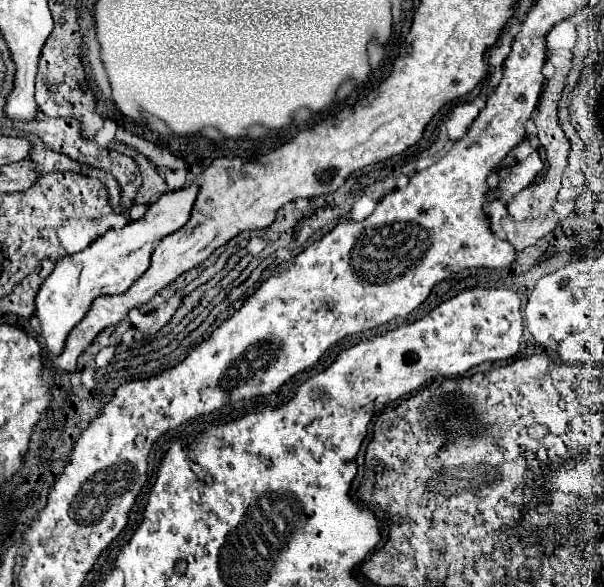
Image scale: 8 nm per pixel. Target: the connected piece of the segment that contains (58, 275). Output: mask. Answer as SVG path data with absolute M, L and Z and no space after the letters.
M190 183L180 191L170 191L160 195L156 203L152 203L146 215L138 221L124 225L122 229L110 229L106 235L96 239L92 247L86 247L80 253L62 257L50 277L42 283L36 295L36 317L42 323L42 337L46 339L46 347L52 355L60 355L64 349L64 341L72 327L82 321L92 301L100 295L120 295L130 289L130 285L140 279L150 267L150 253L156 241L162 237L182 229L194 207L196 195L200 191L198 183Z

